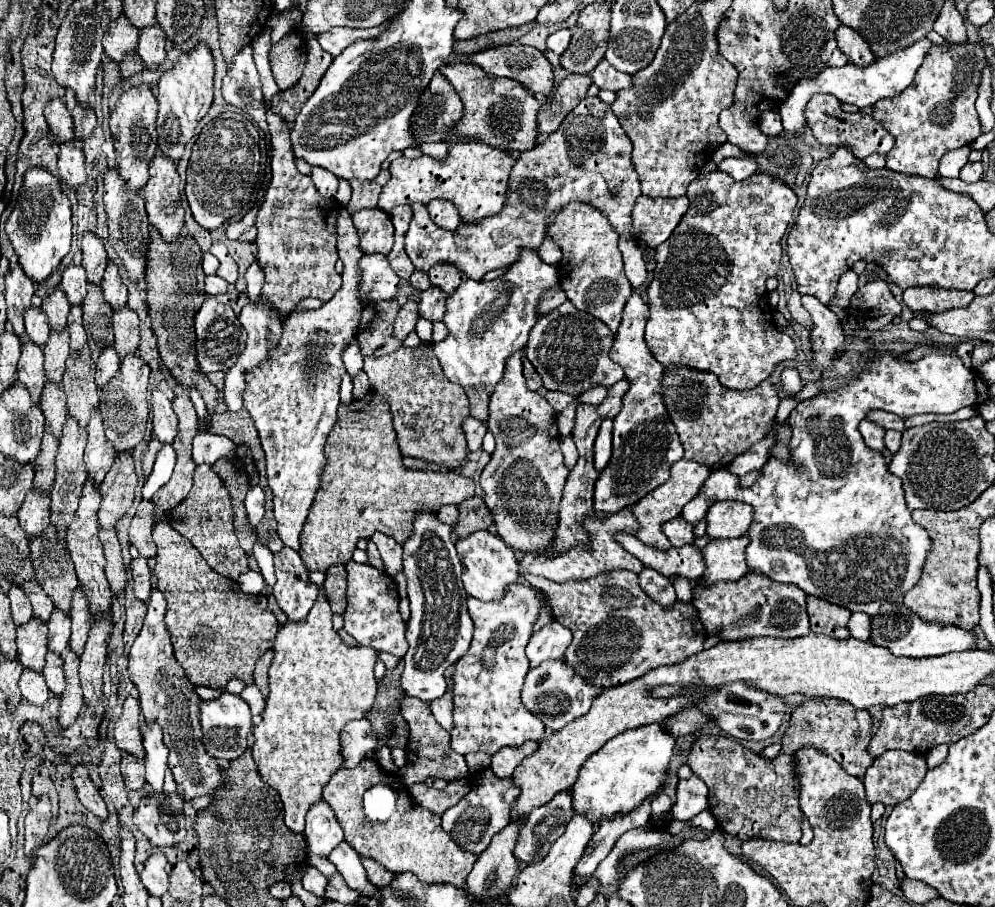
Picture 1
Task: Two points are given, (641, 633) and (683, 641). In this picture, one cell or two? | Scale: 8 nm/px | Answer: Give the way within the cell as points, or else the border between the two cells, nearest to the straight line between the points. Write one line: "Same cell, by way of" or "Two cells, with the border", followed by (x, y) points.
Same cell, by way of (660, 644)

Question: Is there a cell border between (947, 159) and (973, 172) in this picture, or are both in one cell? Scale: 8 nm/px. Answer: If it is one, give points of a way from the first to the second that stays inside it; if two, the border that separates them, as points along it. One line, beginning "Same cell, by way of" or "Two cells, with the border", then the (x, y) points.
Two cells, with the border (959, 177), (961, 169), (963, 169), (963, 167), (965, 167), (965, 165), (969, 162)

